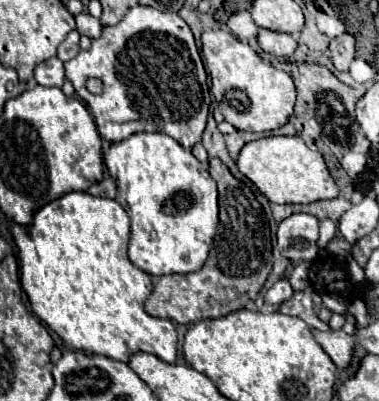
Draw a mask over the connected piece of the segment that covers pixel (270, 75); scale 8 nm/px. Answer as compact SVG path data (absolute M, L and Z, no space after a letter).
M204 31L202 55L212 75L212 95L228 123L240 131L256 133L276 131L288 123L296 103L296 87L288 73L266 65L250 45L240 43L226 31Z

